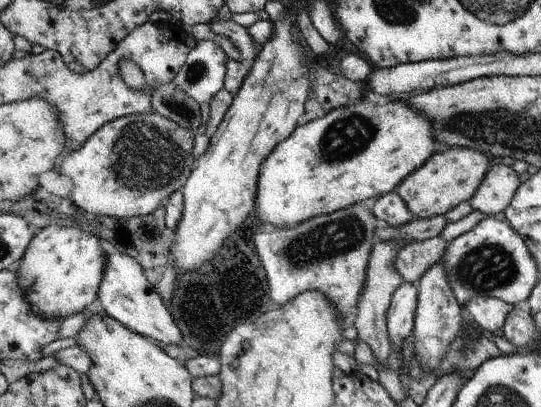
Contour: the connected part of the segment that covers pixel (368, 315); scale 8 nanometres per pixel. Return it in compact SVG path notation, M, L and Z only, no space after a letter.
M405 239L378 240L373 248L372 260L368 268L368 282L364 284L364 292L360 296L357 306L357 317L354 326L357 328L358 338L369 344L375 358L379 362L387 360L393 346L387 332L386 314L393 293L404 283L403 277L396 271L395 261L399 251L407 244Z

